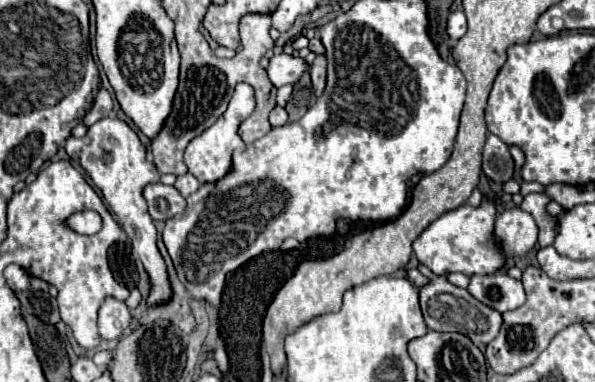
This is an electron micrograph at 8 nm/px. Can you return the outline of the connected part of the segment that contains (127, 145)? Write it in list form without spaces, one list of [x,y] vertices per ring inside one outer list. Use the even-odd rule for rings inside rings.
[[[105,117],[97,121],[95,125],[91,125],[85,137],[81,139],[69,137],[65,143],[65,151],[73,161],[77,161],[85,169],[85,173],[91,177],[95,187],[101,189],[105,203],[109,205],[111,213],[117,217],[117,223],[127,233],[133,253],[141,259],[145,273],[147,273],[147,281],[149,281],[149,295],[145,301],[147,307],[169,303],[173,297],[173,289],[171,289],[167,265],[157,249],[157,231],[155,231],[151,215],[147,213],[147,201],[141,195],[145,185],[159,181],[159,171],[155,169],[153,163],[147,161],[147,151],[141,145],[137,133],[125,121]],[[103,153],[111,153],[113,161],[103,163]]]

